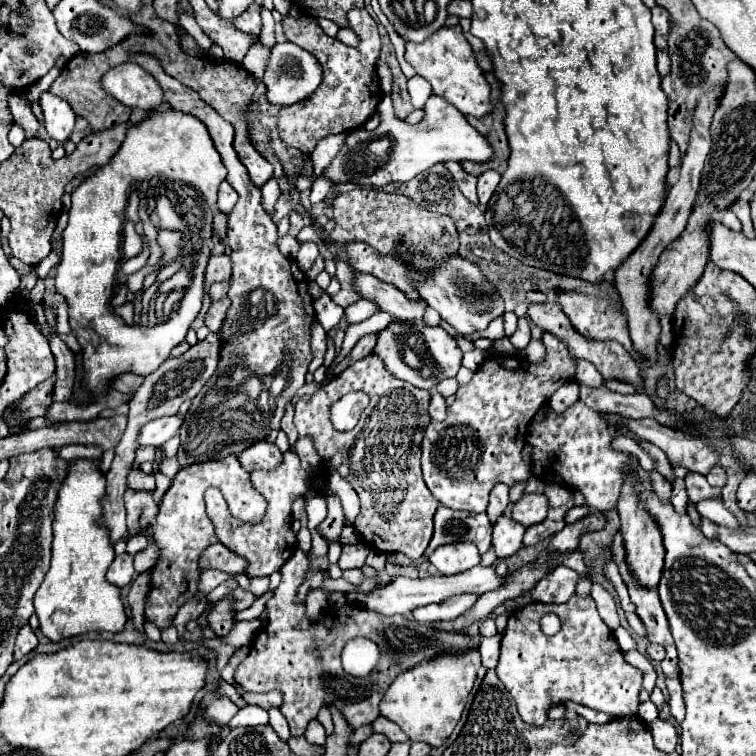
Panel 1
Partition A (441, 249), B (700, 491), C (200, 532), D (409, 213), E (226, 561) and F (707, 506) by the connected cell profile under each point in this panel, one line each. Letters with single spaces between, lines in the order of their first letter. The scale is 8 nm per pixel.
A D
B
C
E
F

